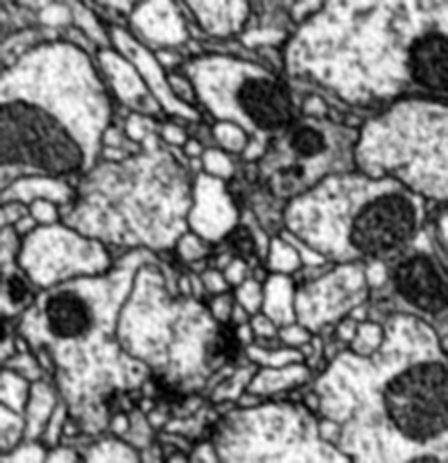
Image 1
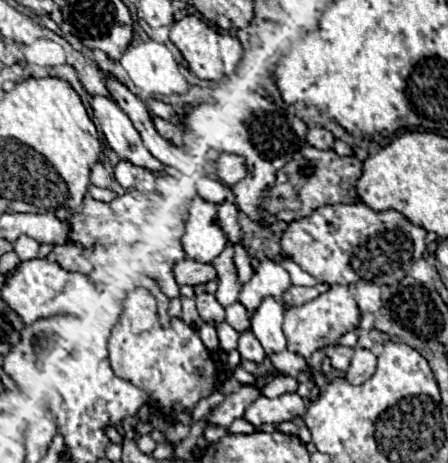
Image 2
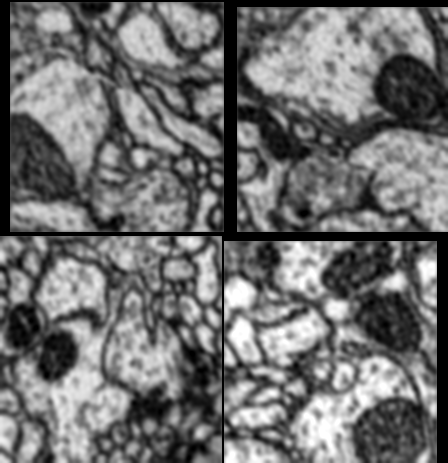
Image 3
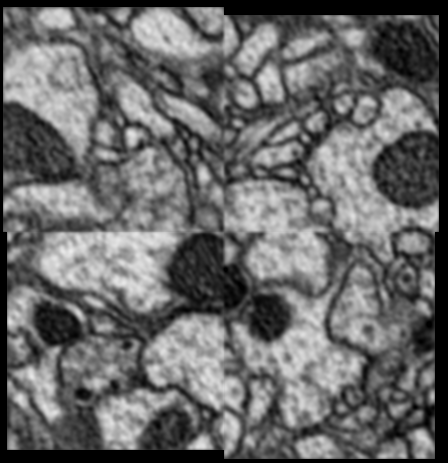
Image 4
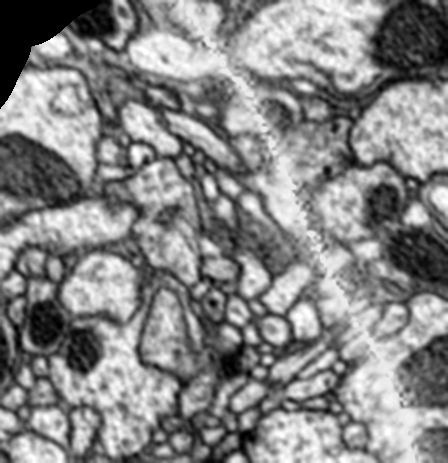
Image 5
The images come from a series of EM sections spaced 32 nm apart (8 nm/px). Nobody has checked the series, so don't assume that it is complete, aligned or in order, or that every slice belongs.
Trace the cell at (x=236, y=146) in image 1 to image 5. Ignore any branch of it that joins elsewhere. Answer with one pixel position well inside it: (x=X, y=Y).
(x=253, y=157)

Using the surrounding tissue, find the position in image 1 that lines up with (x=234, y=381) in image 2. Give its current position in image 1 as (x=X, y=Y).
(x=242, y=355)

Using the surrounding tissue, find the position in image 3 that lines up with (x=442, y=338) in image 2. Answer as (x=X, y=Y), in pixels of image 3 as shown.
(x=420, y=348)

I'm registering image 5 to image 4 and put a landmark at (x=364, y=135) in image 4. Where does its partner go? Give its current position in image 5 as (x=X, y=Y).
(x=388, y=345)

